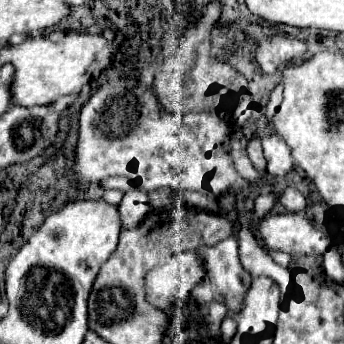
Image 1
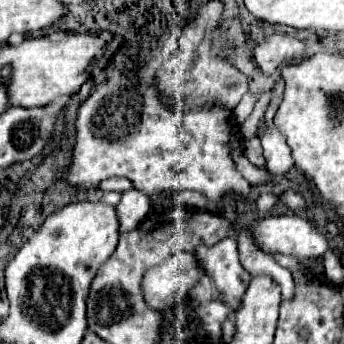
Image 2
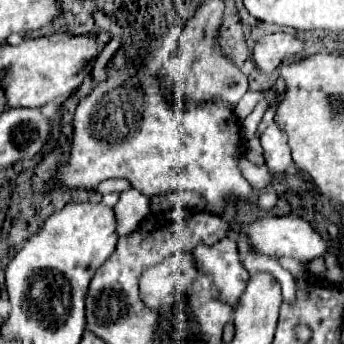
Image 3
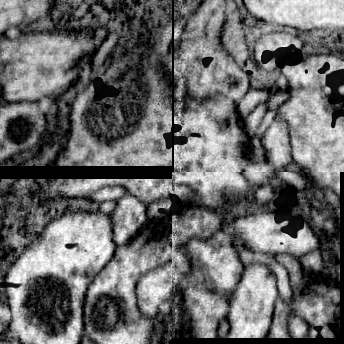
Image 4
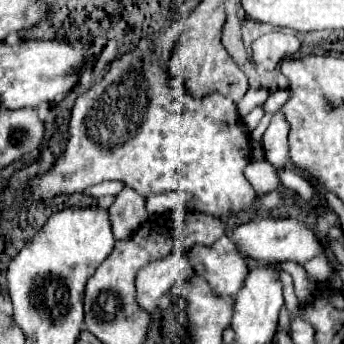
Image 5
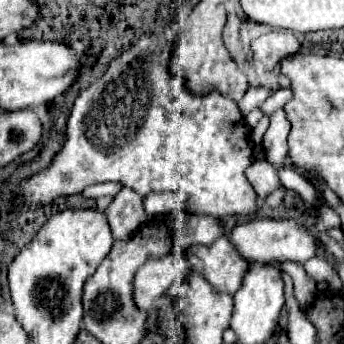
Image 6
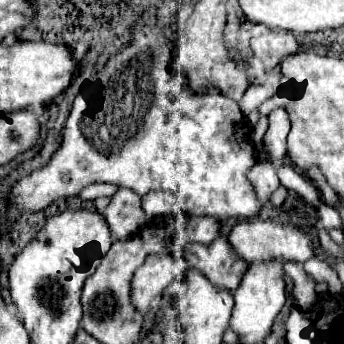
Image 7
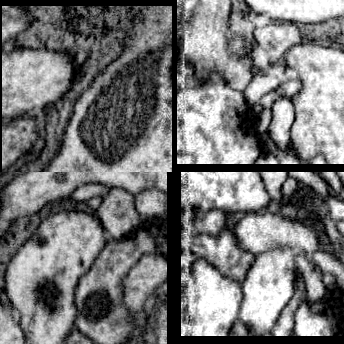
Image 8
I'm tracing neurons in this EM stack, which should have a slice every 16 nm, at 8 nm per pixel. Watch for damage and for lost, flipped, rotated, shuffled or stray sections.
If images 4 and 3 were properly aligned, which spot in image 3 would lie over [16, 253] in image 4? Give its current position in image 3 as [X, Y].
[17, 247]

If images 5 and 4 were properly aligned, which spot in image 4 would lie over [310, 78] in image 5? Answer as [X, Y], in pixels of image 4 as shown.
[311, 78]

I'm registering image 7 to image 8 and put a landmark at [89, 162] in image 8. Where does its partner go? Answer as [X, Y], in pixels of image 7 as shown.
[88, 156]

